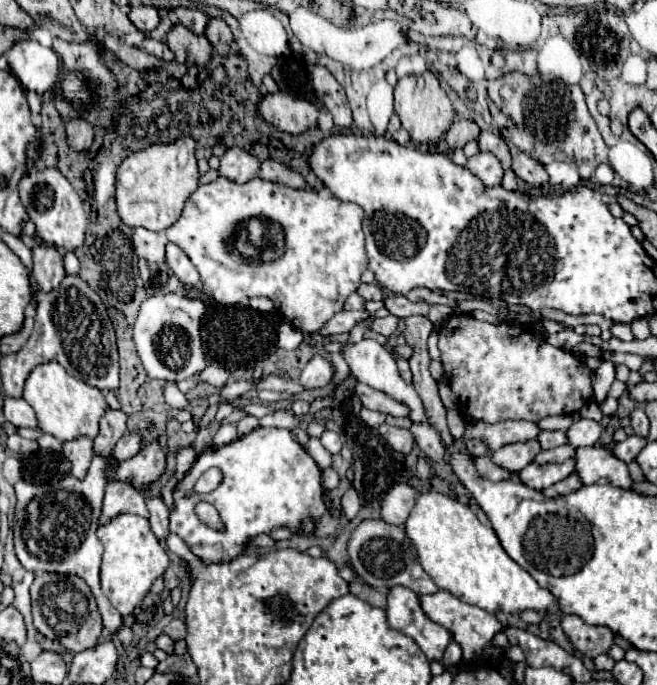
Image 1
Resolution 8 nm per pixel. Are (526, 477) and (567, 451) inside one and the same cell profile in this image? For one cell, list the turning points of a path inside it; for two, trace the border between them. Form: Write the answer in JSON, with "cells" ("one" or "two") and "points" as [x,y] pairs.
{"cells":"two","points":[[534,462],[537,465],[542,466],[549,463],[561,464],[564,463],[567,459],[573,458],[575,456]]}

